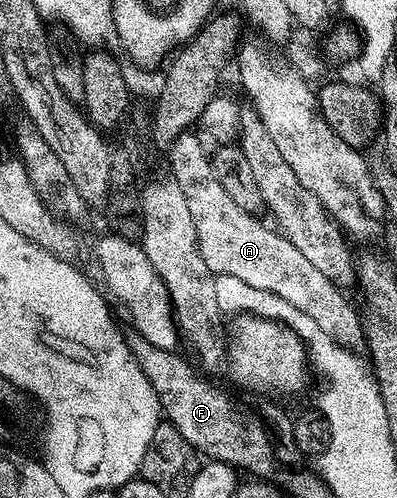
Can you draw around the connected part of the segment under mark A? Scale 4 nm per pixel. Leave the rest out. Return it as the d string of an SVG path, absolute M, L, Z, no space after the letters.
M195 132L182 134L171 146L169 157L170 173L177 180L181 192L185 192L185 201L197 228L201 257L216 276L236 278L245 285L286 298L342 346L355 348L363 342L363 319L360 311L356 307L354 310L350 300L343 295L346 293L335 286L329 276L320 272L282 232L275 228L270 230L262 222L262 217L252 216L237 206L222 187L209 150L199 143Z

